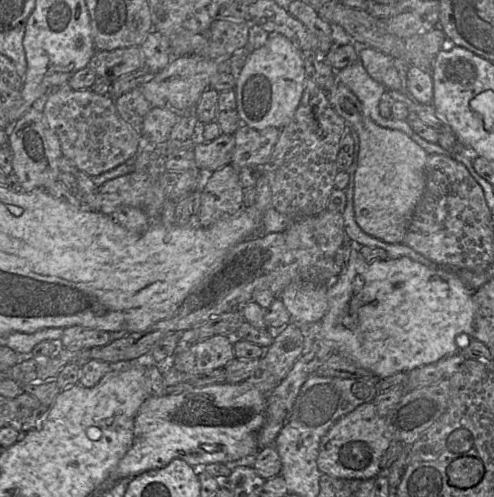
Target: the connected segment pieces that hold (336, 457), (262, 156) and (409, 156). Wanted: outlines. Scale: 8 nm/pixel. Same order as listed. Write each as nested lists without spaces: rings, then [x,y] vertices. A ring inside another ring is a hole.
[[[363,403],[340,417],[321,438],[317,466],[321,473],[336,478],[374,479],[382,470],[389,469],[403,447],[404,444],[391,435],[374,403]]]
[[[242,124],[234,133],[235,145],[230,164],[238,171],[246,166],[264,166],[279,138],[280,130],[276,127],[257,130]]]
[[[336,82],[332,89],[326,93],[332,108],[346,121],[349,128],[353,128],[357,132],[360,140],[354,187],[356,223],[366,234],[386,243],[402,243],[415,209],[426,189],[425,165],[429,154],[405,133],[376,124],[365,114],[357,96],[341,82]]]

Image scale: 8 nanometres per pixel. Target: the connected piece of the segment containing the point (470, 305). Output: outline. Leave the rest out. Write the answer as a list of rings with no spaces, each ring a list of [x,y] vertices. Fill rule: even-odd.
[[[358,249],[352,250],[346,267],[338,277],[328,285],[327,290],[328,310],[321,320],[302,326],[305,329],[307,341],[326,340],[333,343],[333,350],[352,358],[361,367],[373,372],[379,379],[387,378],[397,372],[406,372],[428,364],[435,364],[445,356],[450,356],[458,351],[456,337],[465,334],[469,337],[473,332],[474,324],[474,301],[473,291],[471,291],[459,276],[447,268],[431,268],[408,257],[387,259],[385,261],[366,262]]]

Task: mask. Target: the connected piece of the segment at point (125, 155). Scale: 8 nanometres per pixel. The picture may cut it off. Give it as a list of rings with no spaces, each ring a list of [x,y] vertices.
[[[67,85],[50,91],[41,101],[42,112],[59,139],[62,155],[90,177],[123,164],[140,150],[141,135],[121,119],[114,101],[109,95],[97,94],[90,88],[75,91]]]

